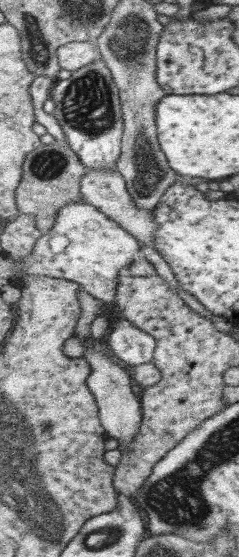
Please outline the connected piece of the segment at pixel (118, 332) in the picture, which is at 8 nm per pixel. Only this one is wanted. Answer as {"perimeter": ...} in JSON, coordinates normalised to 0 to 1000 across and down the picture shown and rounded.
{"perimeter":[[[527,571],[473,573],[464,576],[464,587],[469,591],[456,600],[444,601],[435,614],[448,619],[460,636],[481,637],[490,646],[561,659],[644,650],[657,610],[640,601],[623,601],[611,594],[561,587],[556,580]]]}

